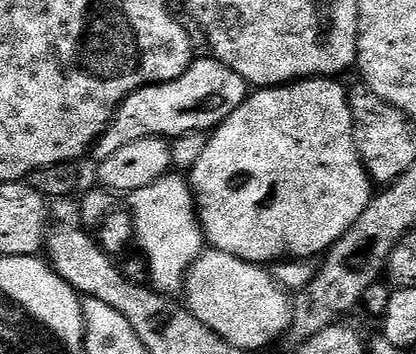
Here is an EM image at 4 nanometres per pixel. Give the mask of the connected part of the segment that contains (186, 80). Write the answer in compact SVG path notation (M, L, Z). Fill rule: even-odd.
M196 59L178 79L147 85L134 91L116 108L112 122L94 146L95 160L102 162L114 151L147 137L175 139L190 133L208 133L221 123L250 95L250 86L230 67L215 59Z

